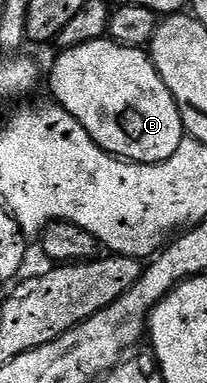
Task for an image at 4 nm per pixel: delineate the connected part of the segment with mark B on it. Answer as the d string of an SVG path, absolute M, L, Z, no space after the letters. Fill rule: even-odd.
M103 38L93 40L92 42L84 42L75 48L61 49L57 54L59 56L55 58L54 65L50 68L50 92L58 99L55 100L57 107L63 108L68 114L72 114L72 118L76 118L76 122L80 122L80 126L84 126L84 130L88 130L90 137L93 138L103 150L110 153L112 156L118 157L119 160L128 160L131 164L155 164L156 162L164 162L168 158L172 158L172 154L176 154L180 142L184 139L180 110L176 106L176 102L172 98L168 86L164 86L164 82L156 70L154 61L150 59L149 55L147 55L143 49L120 46L115 40Z

